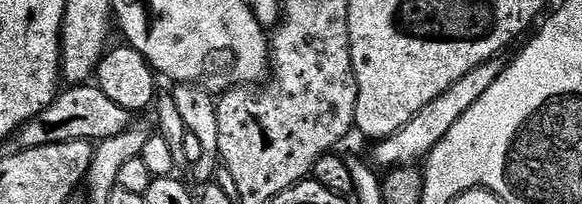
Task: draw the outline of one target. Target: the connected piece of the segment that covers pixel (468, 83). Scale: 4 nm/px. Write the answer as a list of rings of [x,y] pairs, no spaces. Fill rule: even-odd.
[[[494,58],[485,64],[480,64],[475,70],[463,74],[463,78],[459,78],[459,82],[455,82],[455,86],[451,86],[443,94],[439,94],[439,98],[435,98],[435,102],[423,106],[423,110],[419,110],[419,114],[415,114],[415,118],[411,118],[411,122],[407,122],[407,126],[403,126],[394,136],[389,136],[386,140],[376,141],[372,145],[372,163],[378,169],[385,168],[384,170],[420,165],[420,160],[422,163],[432,154],[435,146],[439,146],[439,142],[443,142],[443,138],[447,138],[451,126],[455,126],[455,122],[459,122],[459,118],[463,118],[463,114],[467,114],[467,110],[471,110],[471,106],[475,106],[479,98],[498,80],[505,69],[504,65],[499,63],[501,62]]]

